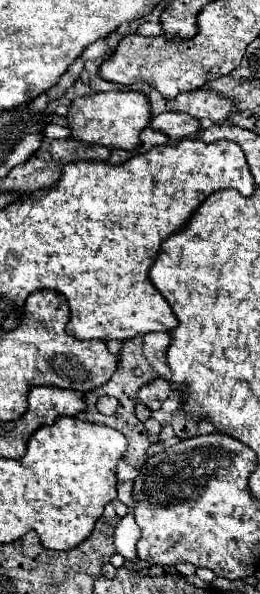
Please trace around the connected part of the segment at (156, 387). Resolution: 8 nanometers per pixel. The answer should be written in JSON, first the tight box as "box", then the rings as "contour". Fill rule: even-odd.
{"box":[139,377,171,411],"contour":[[[157,377],[153,379],[151,383],[147,383],[147,387],[141,387],[139,389],[139,401],[143,405],[147,405],[151,411],[157,411],[161,409],[163,401],[171,395],[171,385],[169,381],[165,381],[163,377]]]}

